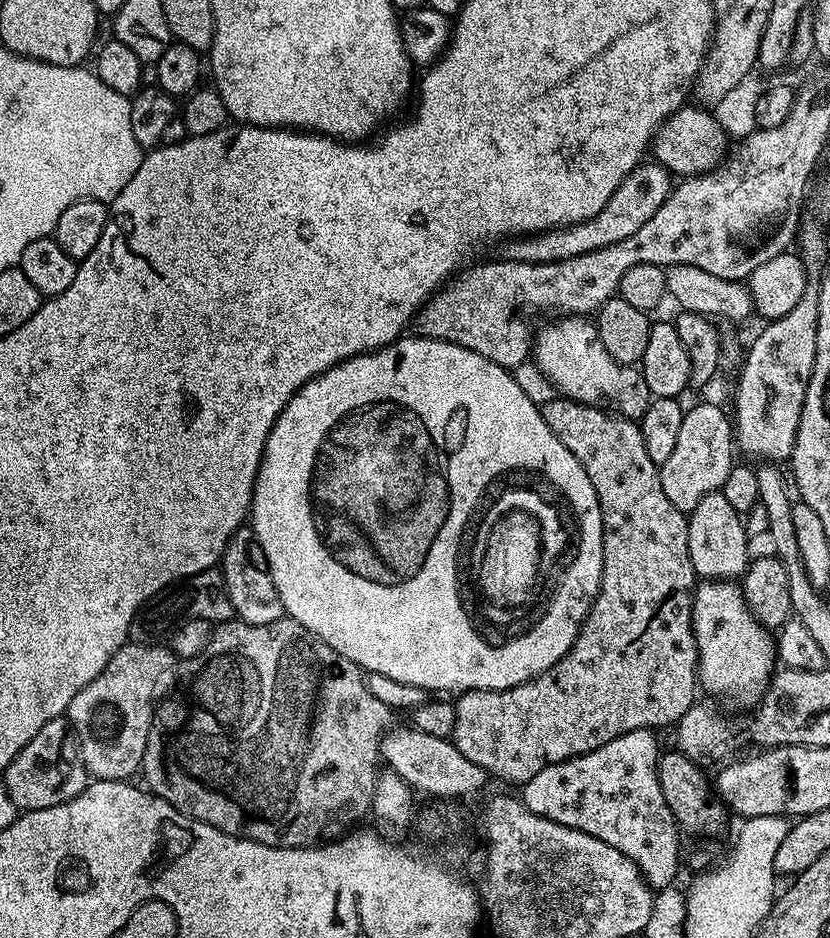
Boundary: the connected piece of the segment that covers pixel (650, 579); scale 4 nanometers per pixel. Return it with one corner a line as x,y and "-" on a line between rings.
553,398
542,405
539,405
542,418
546,422
546,426
550,426
550,430
554,430
554,434
558,438
558,442
562,442
562,446
566,446
566,450
570,450
570,454
574,454
574,458
578,458
578,462
582,462
582,470
586,470
586,475
590,477
590,482
594,482
594,490
598,494
598,506
602,514
602,526
604,527
604,541
602,542
602,578
600,579
600,589
596,595
596,600
592,604
592,608
588,612
588,616
584,619
584,624
580,627
580,632
576,636
576,641
570,646
570,650
558,662
554,662
554,666
550,666
550,670
546,670
542,674
535,676
533,680
522,682
513,688
506,690
470,690
469,692
461,692
455,697
454,703
456,705
456,717
454,718
454,730
450,737
453,744
458,750
462,750
462,755
470,762
474,762
474,766
482,766
482,770
488,772
489,777
500,780
505,780
508,784
517,784
523,786
530,782
530,778
534,778
534,774
538,774
538,770
546,770
546,766
557,764
563,760
569,760
572,756
581,756
590,750
598,750
598,746
606,746
606,742
614,742
614,738
618,738
622,734
630,734
630,730
642,730
643,728
650,728
653,730
661,730
669,724
675,725
684,715
686,710
690,710
693,704
697,703
698,696
698,673
696,671
696,635
692,633
692,597
696,590
698,577
694,566
690,562
690,538
688,537
688,517
685,513
678,510
678,506
674,506
674,502
670,502
670,498
666,498
666,490
662,490
662,478
660,477
660,470
658,465
650,458
650,454
646,454
646,442
642,442
642,430
639,423
634,420
629,420
628,417
619,415
607,407
597,406
595,404
580,404
577,400
569,400
567,398

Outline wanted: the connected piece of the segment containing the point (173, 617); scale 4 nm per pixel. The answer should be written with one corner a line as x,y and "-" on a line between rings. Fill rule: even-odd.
219,567
208,568
205,572
178,580
150,597
134,614
128,638
134,644
163,645
186,622
208,620
215,626
225,624
235,616
234,602
230,602
230,590
226,590
226,578

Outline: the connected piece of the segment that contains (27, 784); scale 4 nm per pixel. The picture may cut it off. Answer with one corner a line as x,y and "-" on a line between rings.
66,718
51,720
18,750
14,762
2,774
2,783
20,812
33,812
70,802
87,788
90,777
82,762
80,740

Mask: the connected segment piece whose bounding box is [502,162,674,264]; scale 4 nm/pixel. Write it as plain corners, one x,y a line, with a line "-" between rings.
641,162
634,171
610,194
610,202
594,218
583,224
569,224
563,228
549,228
547,232
537,232
519,238
512,238
503,245
505,260
521,260
527,264
549,264
566,258
578,258
590,254
599,248
622,242
622,238
630,238
654,214
658,206
666,202
674,187
673,177
667,168
655,162

